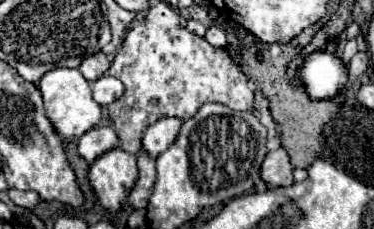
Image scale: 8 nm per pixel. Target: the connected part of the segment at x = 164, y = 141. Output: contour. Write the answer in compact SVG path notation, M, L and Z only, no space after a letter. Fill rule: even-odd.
M165 117L159 119L157 123L153 123L143 137L143 151L147 151L149 155L157 157L159 153L167 151L169 145L175 141L175 137L179 135L179 125L183 121L179 117Z

